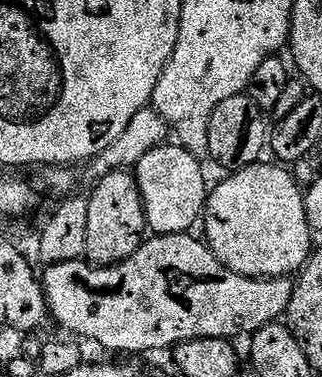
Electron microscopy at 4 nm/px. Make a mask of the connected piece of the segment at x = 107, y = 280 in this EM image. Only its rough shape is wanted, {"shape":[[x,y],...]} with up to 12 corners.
{"shape":[[194,235],[44,273],[75,338],[114,353],[238,339],[286,279],[233,273]]}

